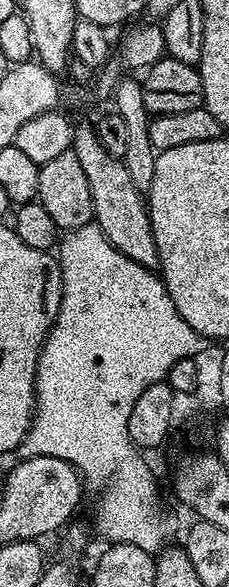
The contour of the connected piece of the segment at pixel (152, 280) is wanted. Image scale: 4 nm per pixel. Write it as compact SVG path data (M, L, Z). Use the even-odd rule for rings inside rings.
M95 222L71 229L65 236L68 237L65 240L63 237L58 244L60 277L62 278L62 302L56 315L56 321L52 323L52 329L48 331L48 337L40 351L38 366L36 367L36 410L32 414L32 427L24 435L24 440L20 444L18 452L24 458L29 456L62 458L75 466L76 471L82 477L83 487L87 491L89 488L90 491L96 492L96 528L105 536L105 541L114 544L128 544L132 540L152 540L152 507L158 503L156 480L152 477L151 466L140 457L143 455L133 444L128 433L130 410L134 410L134 402L138 402L138 398L142 395L142 390L146 390L146 386L154 386L167 381L168 371L176 362L180 359L199 357L198 354L203 350L204 344L206 345L206 340L205 337L200 336L192 329L190 322L186 322L182 318L182 314L178 314L178 306L174 306L163 279L153 269L126 258L126 254L122 254L122 250L118 250L109 242L106 234L102 234L102 230Z

